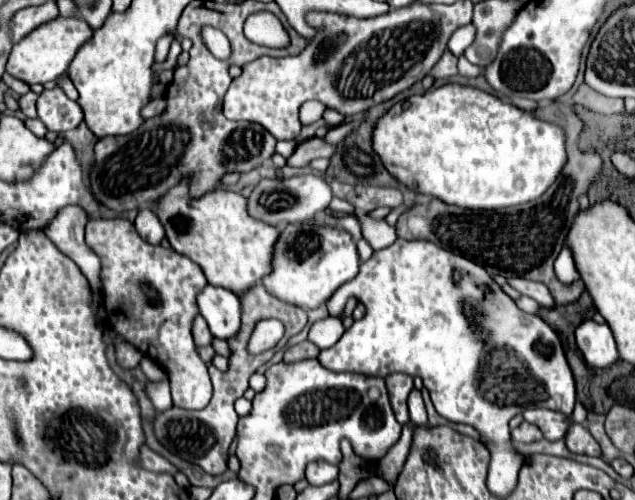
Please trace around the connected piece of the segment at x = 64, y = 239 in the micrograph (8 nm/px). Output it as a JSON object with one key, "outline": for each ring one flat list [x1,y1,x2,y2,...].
{"outline":[[62,208,56,220,52,220,52,224,48,224,48,228,42,232,56,244,56,248,60,248,60,252,76,262,76,266,88,278,92,290,100,296,100,260,84,242,86,222,88,214,84,208]]}

